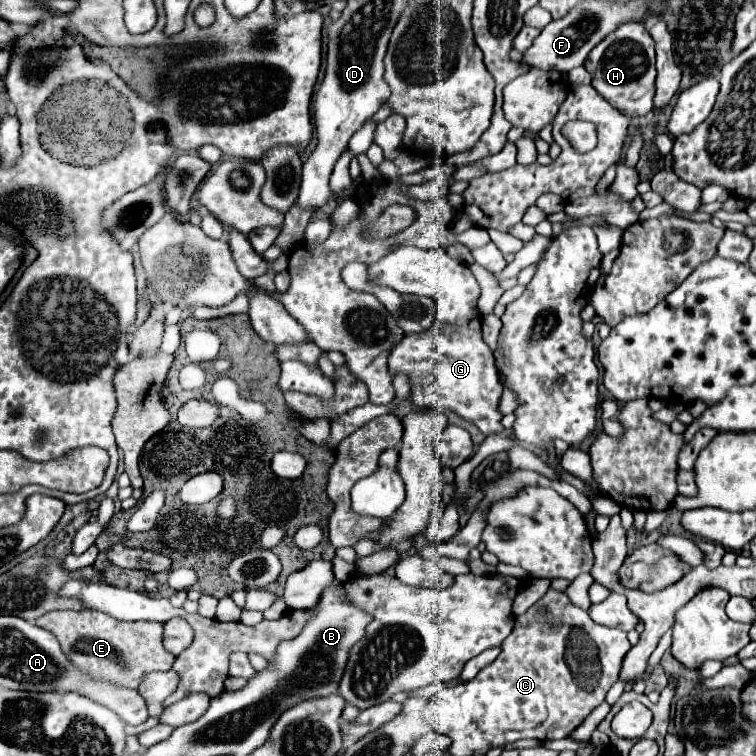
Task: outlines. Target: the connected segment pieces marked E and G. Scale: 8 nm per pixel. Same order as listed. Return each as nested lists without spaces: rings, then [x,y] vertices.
[[[56,610],[36,620],[40,628],[50,630],[66,656],[84,672],[98,680],[110,680],[118,686],[138,688],[144,674],[166,672],[174,664],[174,654],[162,646],[162,624],[160,622],[120,622],[108,614],[84,610]]]
[[[400,246],[382,260],[368,266],[374,282],[386,284],[400,294],[430,296],[438,304],[438,318],[432,326],[436,346],[412,346],[408,338],[402,338],[388,356],[388,368],[392,376],[406,374],[410,384],[410,400],[416,408],[450,410],[462,420],[472,422],[482,434],[500,432],[498,402],[502,398],[502,384],[498,382],[498,370],[488,344],[482,340],[478,296],[480,286],[470,268],[446,254],[446,250],[422,250],[412,246]]]

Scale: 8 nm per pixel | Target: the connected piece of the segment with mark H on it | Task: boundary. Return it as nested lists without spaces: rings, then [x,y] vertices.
[[[624,22],[624,26],[618,26],[596,46],[596,50],[592,50],[592,54],[588,54],[584,66],[592,74],[592,86],[628,118],[644,116],[652,110],[656,92],[656,54],[654,40],[642,22]]]

